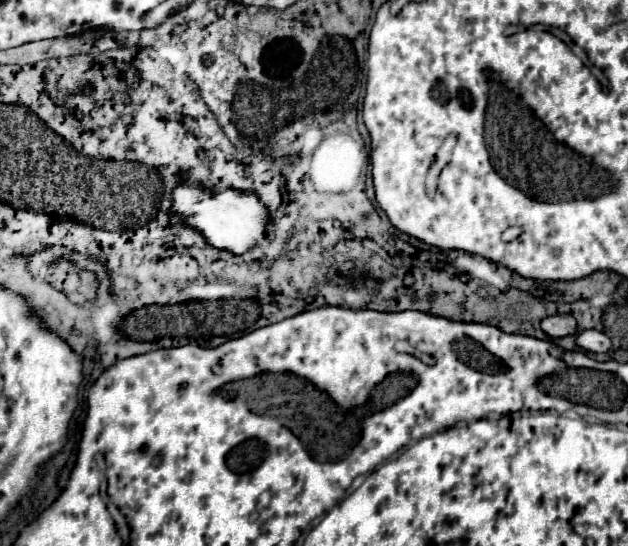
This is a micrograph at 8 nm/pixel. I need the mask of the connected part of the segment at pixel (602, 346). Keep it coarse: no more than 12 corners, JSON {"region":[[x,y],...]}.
{"region":[[584,330],[576,334],[576,346],[586,352],[608,352],[604,332]]}

